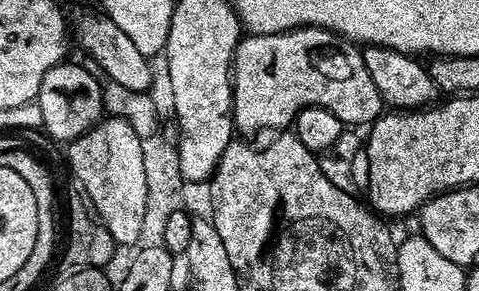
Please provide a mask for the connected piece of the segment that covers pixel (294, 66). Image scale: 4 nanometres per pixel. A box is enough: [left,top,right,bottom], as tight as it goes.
[232,26,384,136]

